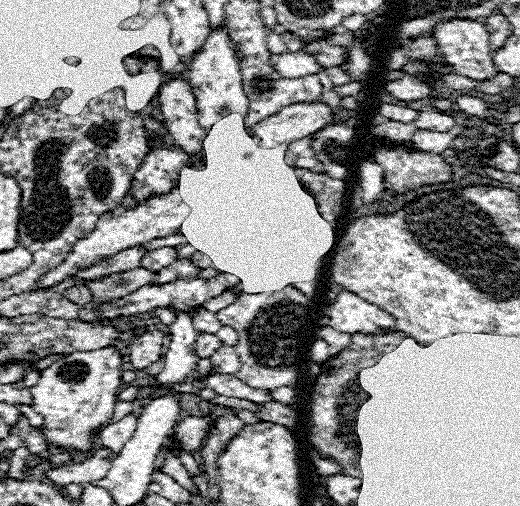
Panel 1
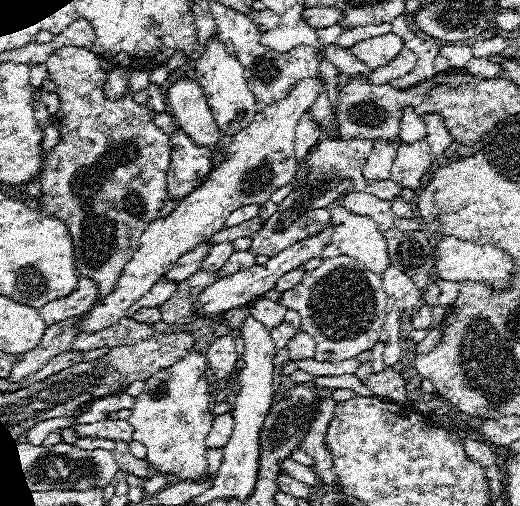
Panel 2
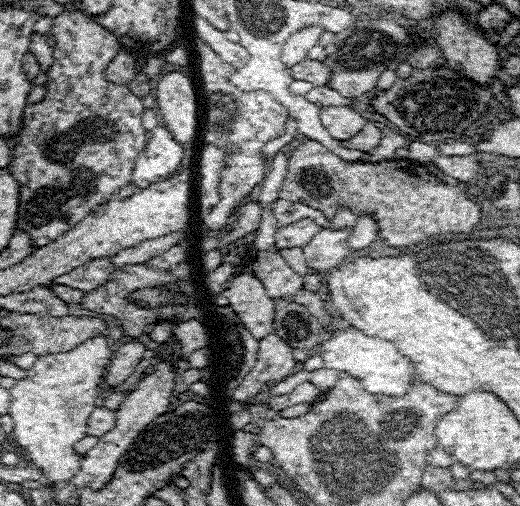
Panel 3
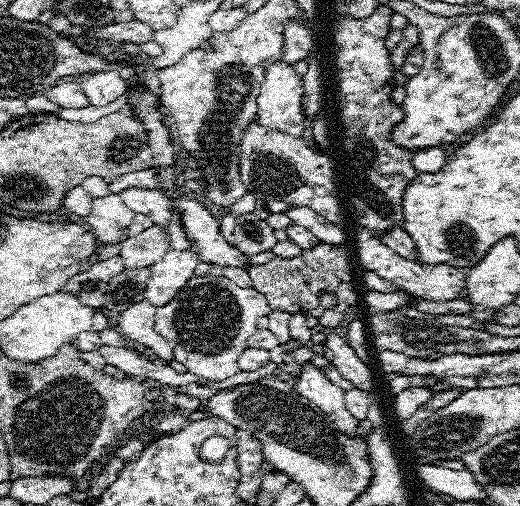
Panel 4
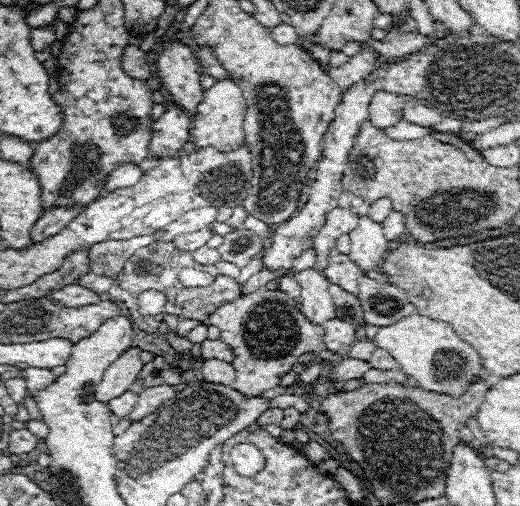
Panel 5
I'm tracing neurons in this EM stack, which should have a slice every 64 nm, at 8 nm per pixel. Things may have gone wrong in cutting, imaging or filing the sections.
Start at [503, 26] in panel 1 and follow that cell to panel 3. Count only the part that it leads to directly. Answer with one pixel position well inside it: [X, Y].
[516, 67]

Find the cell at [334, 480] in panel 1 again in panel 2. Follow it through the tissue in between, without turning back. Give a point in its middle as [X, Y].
[503, 431]

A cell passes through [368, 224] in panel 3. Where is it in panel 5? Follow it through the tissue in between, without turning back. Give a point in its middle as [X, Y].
[394, 227]

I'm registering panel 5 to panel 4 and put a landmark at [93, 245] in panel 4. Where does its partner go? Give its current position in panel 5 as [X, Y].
[381, 262]

